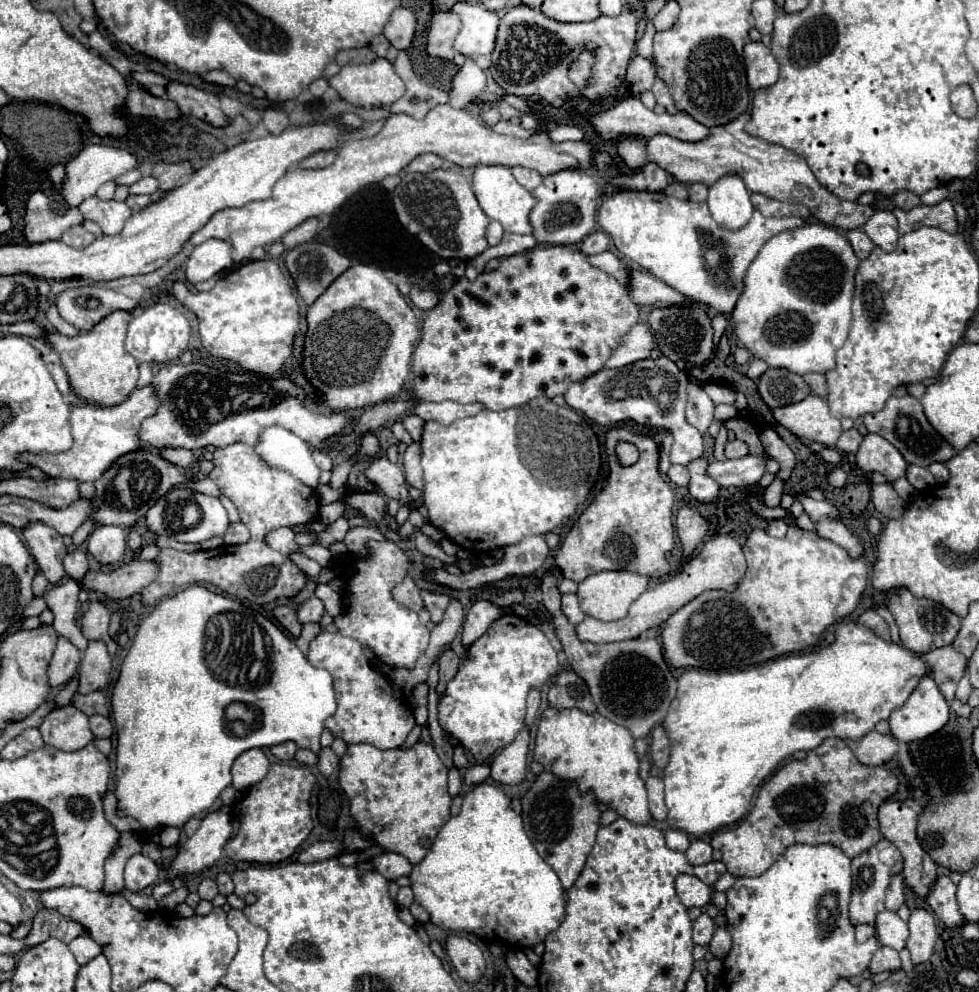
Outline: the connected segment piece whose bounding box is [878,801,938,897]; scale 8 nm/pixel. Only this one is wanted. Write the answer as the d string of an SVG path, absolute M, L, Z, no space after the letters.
M884 801L884 805L880 805L878 819L880 819L880 831L882 831L882 835L888 841L892 841L900 849L900 853L904 857L902 875L904 875L904 881L906 881L908 889L914 895L918 895L918 897L928 897L928 893L932 891L932 887L936 885L936 879L938 879L938 865L928 857L928 853L920 847L920 843L916 839L918 813L914 809L910 809L908 805L900 803L900 801Z

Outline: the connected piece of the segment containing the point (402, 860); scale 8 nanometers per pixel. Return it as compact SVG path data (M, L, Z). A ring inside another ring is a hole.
M380 853L378 857L370 857L368 861L388 881L396 881L398 877L410 875L410 871L412 871L410 861L398 853Z

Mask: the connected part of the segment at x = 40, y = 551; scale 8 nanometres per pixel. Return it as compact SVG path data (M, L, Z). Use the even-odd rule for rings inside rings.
M32 523L24 529L24 537L48 583L58 585L66 575L62 561L68 553L62 535L44 523Z

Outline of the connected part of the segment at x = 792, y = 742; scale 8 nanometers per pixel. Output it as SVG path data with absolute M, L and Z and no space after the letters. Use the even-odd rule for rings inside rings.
M842 619L836 625L836 641L828 647L828 649L813 650L808 649L800 652L789 653L776 659L766 661L764 663L750 665L744 669L732 669L732 671L708 671L707 669L696 669L694 667L685 668L678 679L678 695L672 701L668 715L664 719L664 729L672 741L672 751L670 751L670 763L664 769L664 785L666 785L666 807L668 807L668 825L672 829L680 829L686 831L694 837L704 837L706 833L714 833L720 827L728 827L734 825L736 821L740 821L746 811L748 805L752 801L754 789L794 751L810 751L816 745L820 745L824 739L828 737L840 737L840 739L860 739L864 735L868 735L874 725L882 719L888 719L890 713L898 707L902 707L906 703L906 699L910 697L910 693L916 689L918 681L922 677L928 675L930 665L914 651L906 649L904 645L898 645L894 641L884 641L880 637L876 637L866 625L850 621L850 619Z

